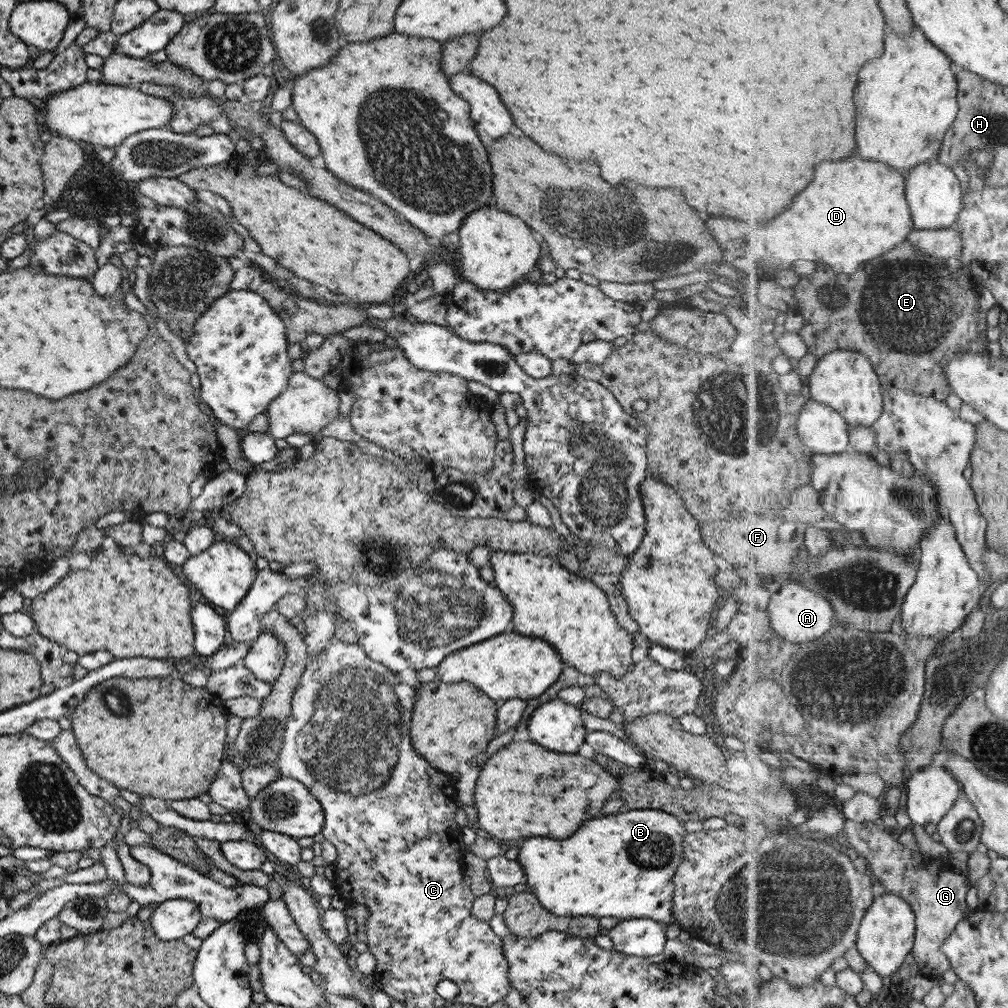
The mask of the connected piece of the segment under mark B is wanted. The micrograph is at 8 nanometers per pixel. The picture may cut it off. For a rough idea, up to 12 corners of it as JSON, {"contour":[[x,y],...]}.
{"contour":[[639,809],[531,836],[524,882],[557,917],[673,917],[681,821]]}

